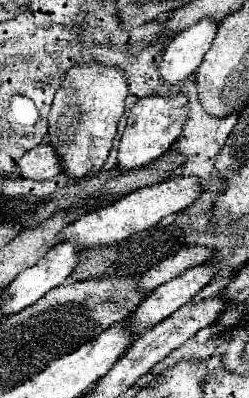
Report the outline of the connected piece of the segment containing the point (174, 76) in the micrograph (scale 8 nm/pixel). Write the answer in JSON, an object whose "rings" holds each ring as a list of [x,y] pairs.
{"rings":[[[205,17],[193,27],[187,27],[179,35],[175,35],[165,49],[163,63],[159,65],[161,79],[167,81],[169,85],[175,85],[185,77],[193,75],[201,65],[203,55],[209,51],[217,27],[219,27],[217,19]]]}

